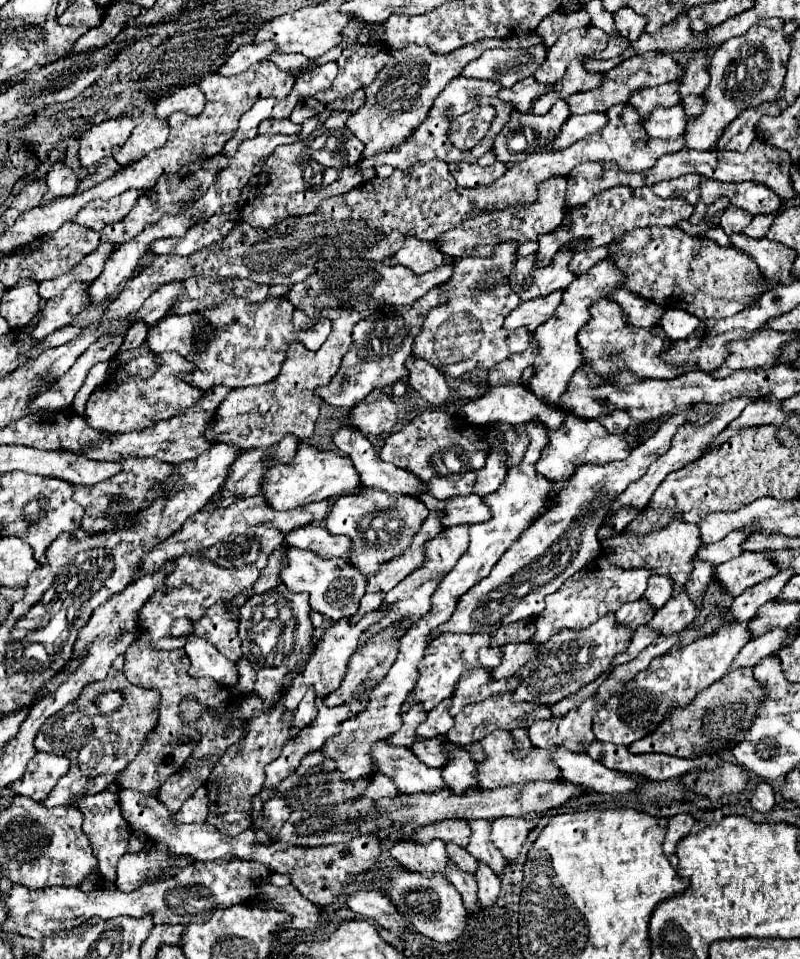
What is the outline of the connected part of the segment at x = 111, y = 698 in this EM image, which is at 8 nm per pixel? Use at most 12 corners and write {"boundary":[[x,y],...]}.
{"boundary":[[100,695],[100,711],[110,713],[120,707],[124,695]]}

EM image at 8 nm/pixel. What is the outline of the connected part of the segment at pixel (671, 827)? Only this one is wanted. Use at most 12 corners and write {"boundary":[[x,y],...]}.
{"boundary":[[676,815],[668,821],[664,855],[670,859],[676,845],[694,829],[692,815]]}

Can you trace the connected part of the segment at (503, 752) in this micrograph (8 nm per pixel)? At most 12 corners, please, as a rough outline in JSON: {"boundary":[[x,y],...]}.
{"boundary":[[492,731],[480,743],[482,789],[562,781],[546,749],[528,759],[508,751],[512,735]]}

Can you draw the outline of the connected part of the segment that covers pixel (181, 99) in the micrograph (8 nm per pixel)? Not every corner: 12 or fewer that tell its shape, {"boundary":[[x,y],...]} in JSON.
{"boundary":[[186,85],[156,105],[158,117],[176,111],[200,115],[204,93],[198,85]]}

